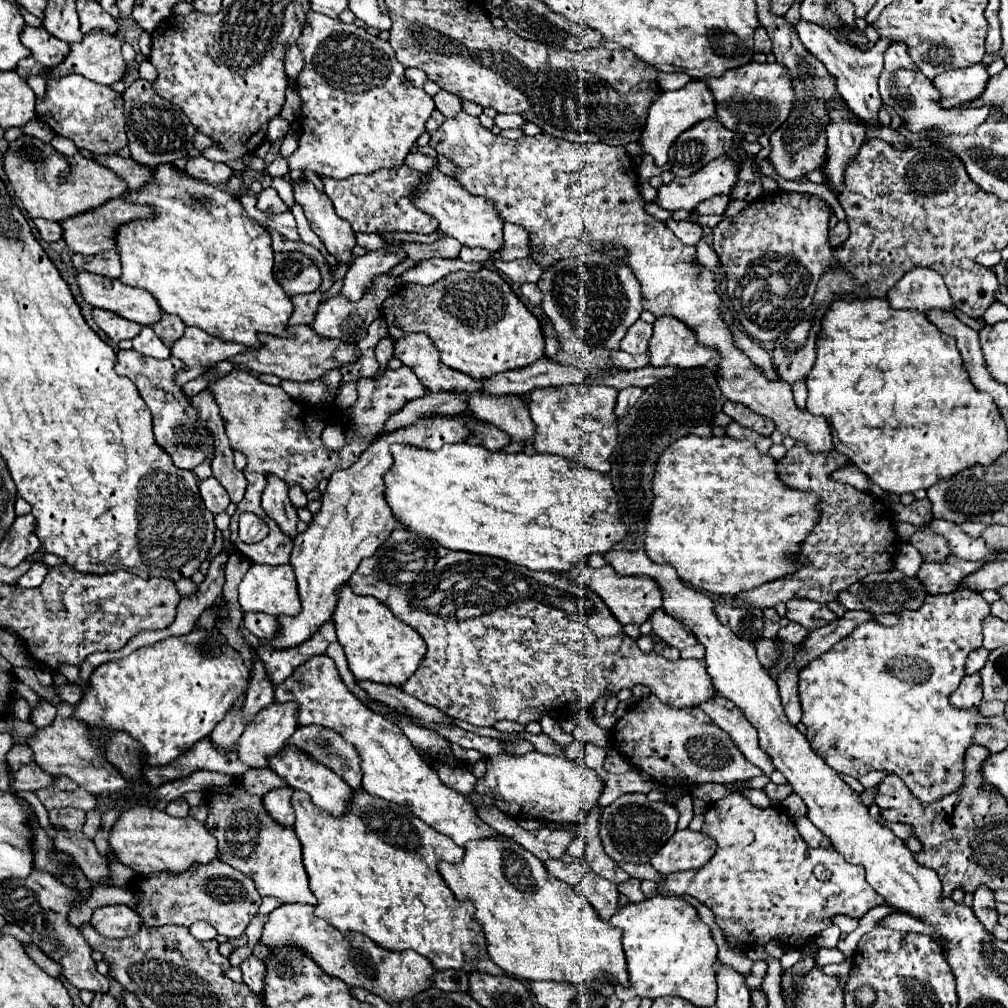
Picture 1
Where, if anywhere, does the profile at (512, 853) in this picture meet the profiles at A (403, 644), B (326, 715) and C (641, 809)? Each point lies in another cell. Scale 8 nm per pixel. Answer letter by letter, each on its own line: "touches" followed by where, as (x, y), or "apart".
A: apart
B: touches (482, 838)
C: apart

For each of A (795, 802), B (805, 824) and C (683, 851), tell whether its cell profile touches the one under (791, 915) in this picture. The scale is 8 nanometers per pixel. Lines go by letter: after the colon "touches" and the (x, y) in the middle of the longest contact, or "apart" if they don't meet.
A: touches (787, 812)
B: touches (804, 839)
C: touches (714, 852)

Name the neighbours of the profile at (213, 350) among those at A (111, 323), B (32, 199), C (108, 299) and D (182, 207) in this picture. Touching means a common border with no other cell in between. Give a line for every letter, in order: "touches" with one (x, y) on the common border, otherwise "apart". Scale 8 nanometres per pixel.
A: apart
B: apart
C: apart
D: touches (216, 337)

